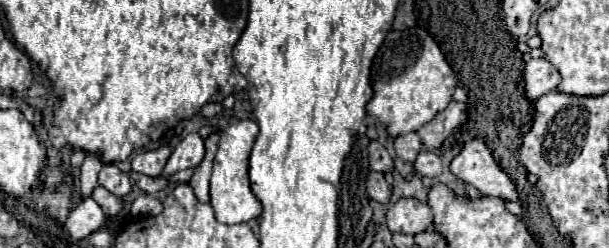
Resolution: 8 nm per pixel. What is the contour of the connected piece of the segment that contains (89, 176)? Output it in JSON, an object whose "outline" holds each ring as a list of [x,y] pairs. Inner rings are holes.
{"outline":[[[87,154],[85,162],[81,164],[81,190],[79,190],[81,198],[91,196],[93,188],[97,186],[97,174],[99,174],[101,166],[103,166],[103,162],[95,154]]]}

